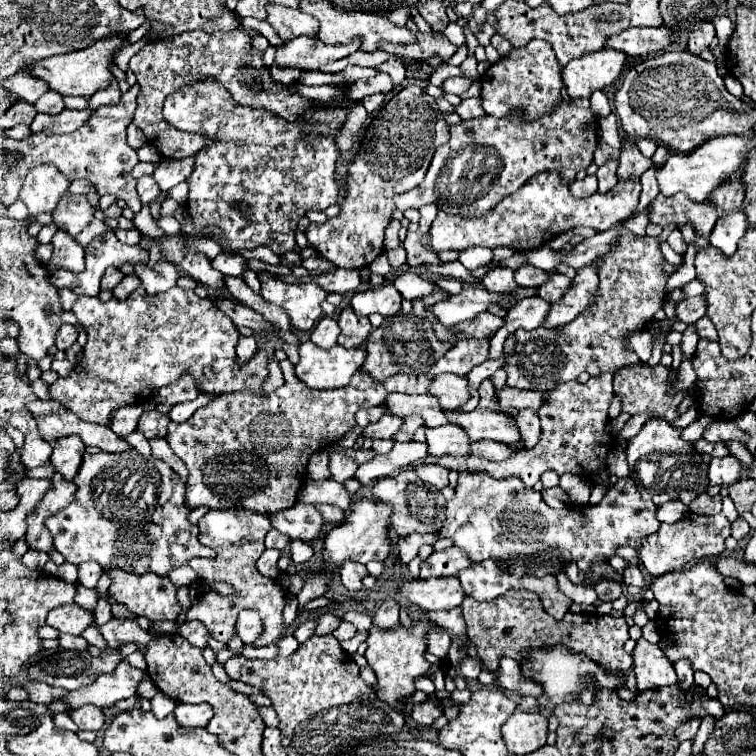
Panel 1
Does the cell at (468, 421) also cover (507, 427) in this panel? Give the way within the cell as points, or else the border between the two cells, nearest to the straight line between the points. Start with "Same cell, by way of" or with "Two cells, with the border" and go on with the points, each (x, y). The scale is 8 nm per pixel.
Same cell, by way of (488, 421)

